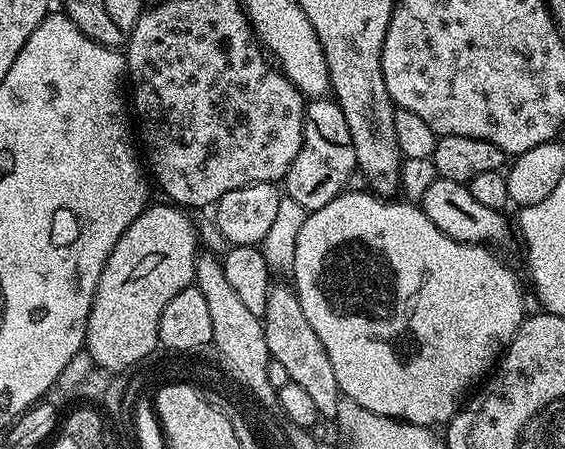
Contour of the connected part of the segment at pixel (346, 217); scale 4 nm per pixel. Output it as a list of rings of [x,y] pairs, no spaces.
[[[350,190],[329,200],[325,208],[310,211],[307,219],[301,224],[290,268],[290,273],[295,274],[293,289],[310,327],[316,332],[325,352],[328,353],[343,398],[351,398],[357,404],[361,404],[361,408],[369,408],[369,412],[397,418],[401,422],[411,422],[414,426],[442,427],[457,413],[472,387],[498,363],[503,351],[515,339],[515,333],[523,325],[525,311],[519,282],[515,279],[514,272],[491,251],[494,249],[490,245],[453,240],[445,232],[441,232],[441,228],[437,228],[437,224],[433,224],[433,220],[429,220],[429,216],[425,216],[425,212],[418,205],[406,200],[391,202],[395,200],[388,200],[370,192],[362,194],[359,190]]]

